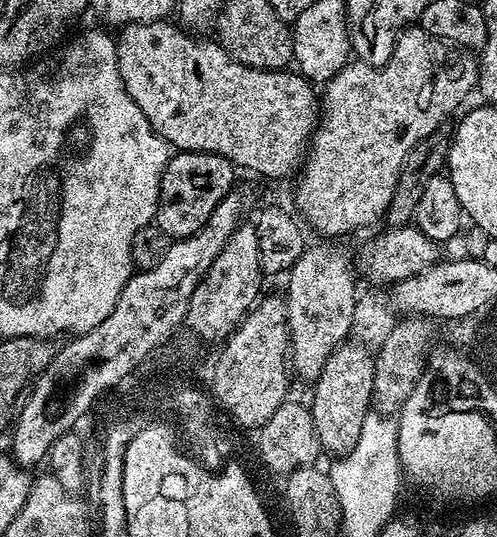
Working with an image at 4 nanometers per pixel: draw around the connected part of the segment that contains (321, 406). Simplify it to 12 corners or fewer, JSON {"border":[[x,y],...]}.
{"border":[[344,341],[314,380],[310,410],[325,452],[354,444],[376,360]]}

